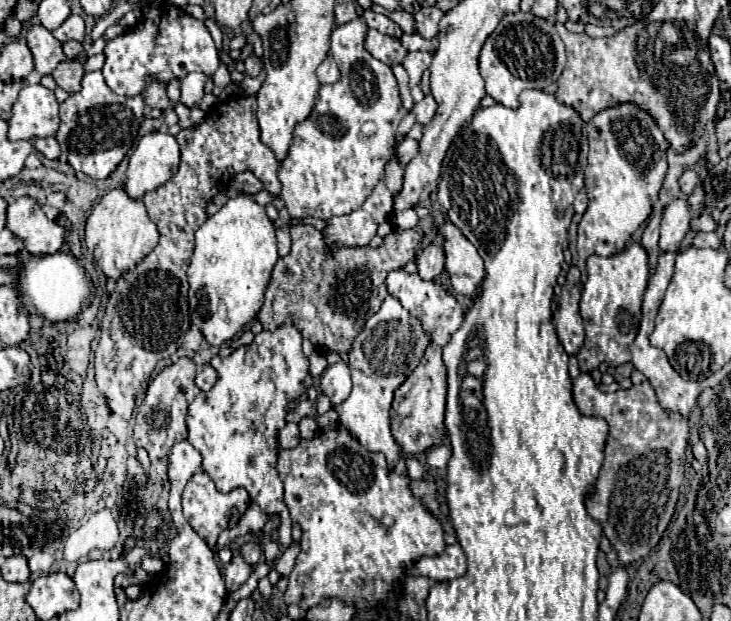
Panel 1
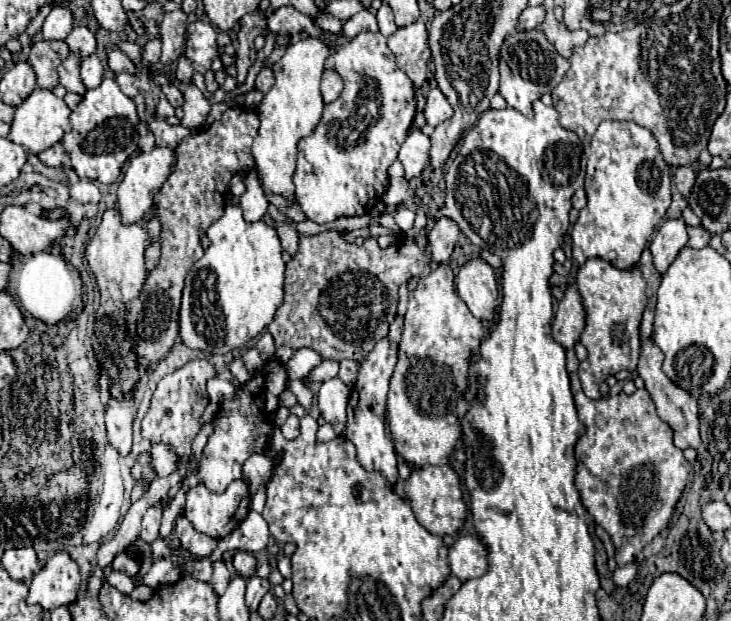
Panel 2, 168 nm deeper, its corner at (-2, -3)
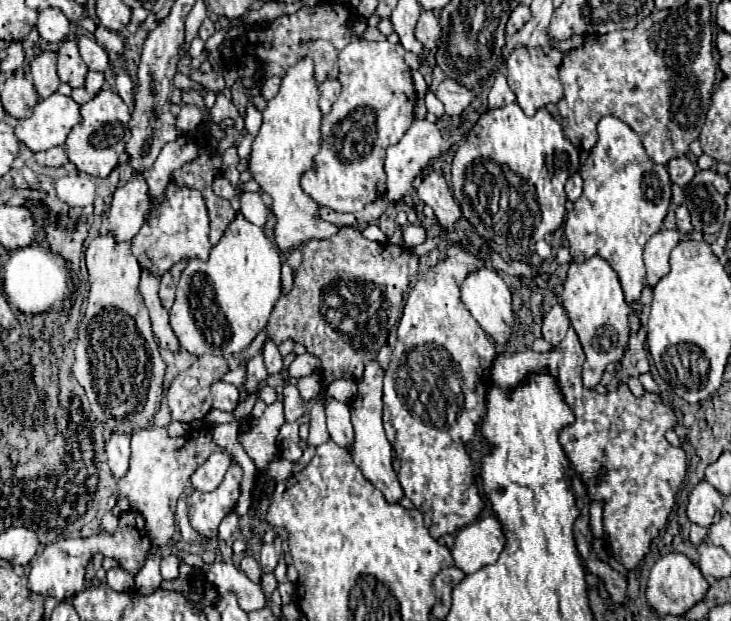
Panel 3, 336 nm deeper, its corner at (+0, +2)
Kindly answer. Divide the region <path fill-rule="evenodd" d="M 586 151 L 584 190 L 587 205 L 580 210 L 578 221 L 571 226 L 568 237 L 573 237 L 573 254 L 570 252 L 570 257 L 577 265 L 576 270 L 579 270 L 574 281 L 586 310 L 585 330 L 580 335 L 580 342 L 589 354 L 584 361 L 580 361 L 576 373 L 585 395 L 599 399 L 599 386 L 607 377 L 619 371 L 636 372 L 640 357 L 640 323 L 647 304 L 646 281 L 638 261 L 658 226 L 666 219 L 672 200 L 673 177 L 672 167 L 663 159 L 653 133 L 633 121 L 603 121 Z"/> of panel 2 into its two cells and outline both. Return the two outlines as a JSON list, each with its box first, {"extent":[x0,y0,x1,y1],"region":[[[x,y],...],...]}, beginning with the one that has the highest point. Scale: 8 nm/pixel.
[{"extent":[568,121,672,269],"region":[[[603,121],[586,151],[587,205],[569,231],[568,237],[573,237],[570,257],[577,267],[587,259],[599,258],[617,269],[629,269],[638,264],[645,246],[666,219],[672,200],[672,167],[663,159],[653,133],[633,121]]]},{"extent":[574,258,647,399],"region":[[[592,258],[587,259],[586,263],[576,270],[579,270],[579,273],[577,278],[574,277],[574,281],[586,310],[585,330],[580,335],[580,342],[589,354],[584,361],[580,361],[576,373],[585,395],[591,399],[599,399],[601,398],[599,386],[602,381],[606,381],[607,377],[614,376],[619,371],[636,372],[640,357],[640,323],[647,304],[646,281],[639,264],[629,269],[617,269],[603,259]]]}]

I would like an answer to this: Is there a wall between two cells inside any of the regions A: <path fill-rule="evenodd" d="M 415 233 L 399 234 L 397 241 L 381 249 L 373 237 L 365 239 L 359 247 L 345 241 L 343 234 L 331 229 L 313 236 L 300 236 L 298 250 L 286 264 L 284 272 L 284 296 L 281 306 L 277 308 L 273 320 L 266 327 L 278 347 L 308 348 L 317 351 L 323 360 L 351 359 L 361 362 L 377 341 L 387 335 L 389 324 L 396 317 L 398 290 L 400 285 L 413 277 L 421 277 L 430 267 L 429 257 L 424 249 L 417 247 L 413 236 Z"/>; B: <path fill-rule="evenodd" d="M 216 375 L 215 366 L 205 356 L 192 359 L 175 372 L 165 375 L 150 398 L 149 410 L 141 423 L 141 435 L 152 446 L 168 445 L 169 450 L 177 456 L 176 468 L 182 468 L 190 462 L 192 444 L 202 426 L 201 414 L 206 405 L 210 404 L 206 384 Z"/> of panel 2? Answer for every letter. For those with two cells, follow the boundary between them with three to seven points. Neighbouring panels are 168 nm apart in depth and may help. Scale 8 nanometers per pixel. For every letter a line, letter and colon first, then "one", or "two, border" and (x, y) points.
A: one
B: one

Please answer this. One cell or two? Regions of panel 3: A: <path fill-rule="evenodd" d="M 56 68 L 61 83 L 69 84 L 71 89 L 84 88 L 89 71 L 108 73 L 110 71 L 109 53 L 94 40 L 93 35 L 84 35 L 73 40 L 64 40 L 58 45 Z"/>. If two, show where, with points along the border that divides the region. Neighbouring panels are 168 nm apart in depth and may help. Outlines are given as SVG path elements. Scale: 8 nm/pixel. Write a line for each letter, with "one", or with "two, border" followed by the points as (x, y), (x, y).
A: two, border (76, 41), (80, 57), (89, 70)

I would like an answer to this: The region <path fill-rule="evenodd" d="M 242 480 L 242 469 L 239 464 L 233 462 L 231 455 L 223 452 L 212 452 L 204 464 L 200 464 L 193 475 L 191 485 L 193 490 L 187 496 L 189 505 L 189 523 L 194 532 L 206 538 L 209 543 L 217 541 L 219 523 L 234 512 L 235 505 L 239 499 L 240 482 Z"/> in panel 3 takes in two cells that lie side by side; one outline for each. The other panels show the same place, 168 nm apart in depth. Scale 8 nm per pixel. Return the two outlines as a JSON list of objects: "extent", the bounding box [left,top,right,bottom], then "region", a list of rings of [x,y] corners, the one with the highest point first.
[{"extent":[191,452,232,493],"region":[[[212,452],[204,464],[200,464],[199,468],[191,475],[192,488],[202,493],[212,492],[221,484],[232,462],[231,455],[223,452]]]},{"extent":[187,462,241,543],"region":[[[232,462],[218,488],[206,493],[193,489],[187,496],[190,526],[209,543],[217,541],[219,523],[227,514],[234,512],[241,480],[241,466]]]}]

